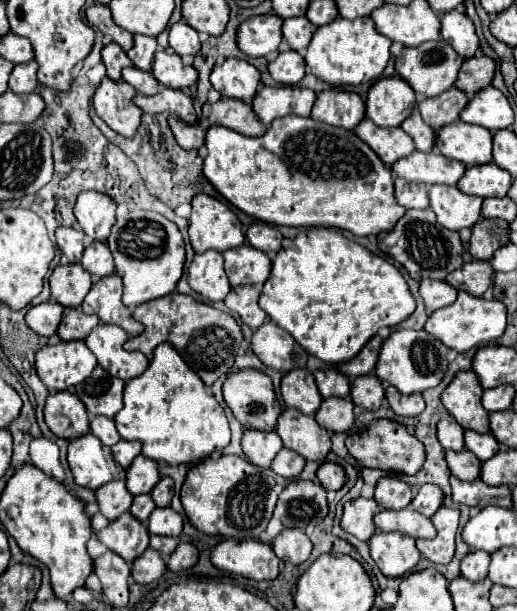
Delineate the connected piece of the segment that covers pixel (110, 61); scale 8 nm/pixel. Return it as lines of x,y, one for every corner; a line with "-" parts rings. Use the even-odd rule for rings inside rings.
108,43
104,49
102,49
102,61
106,65
106,71
108,71
108,77
118,81
120,79
120,71
124,67
132,67
132,61
128,59
128,55
120,49
120,45
116,43

